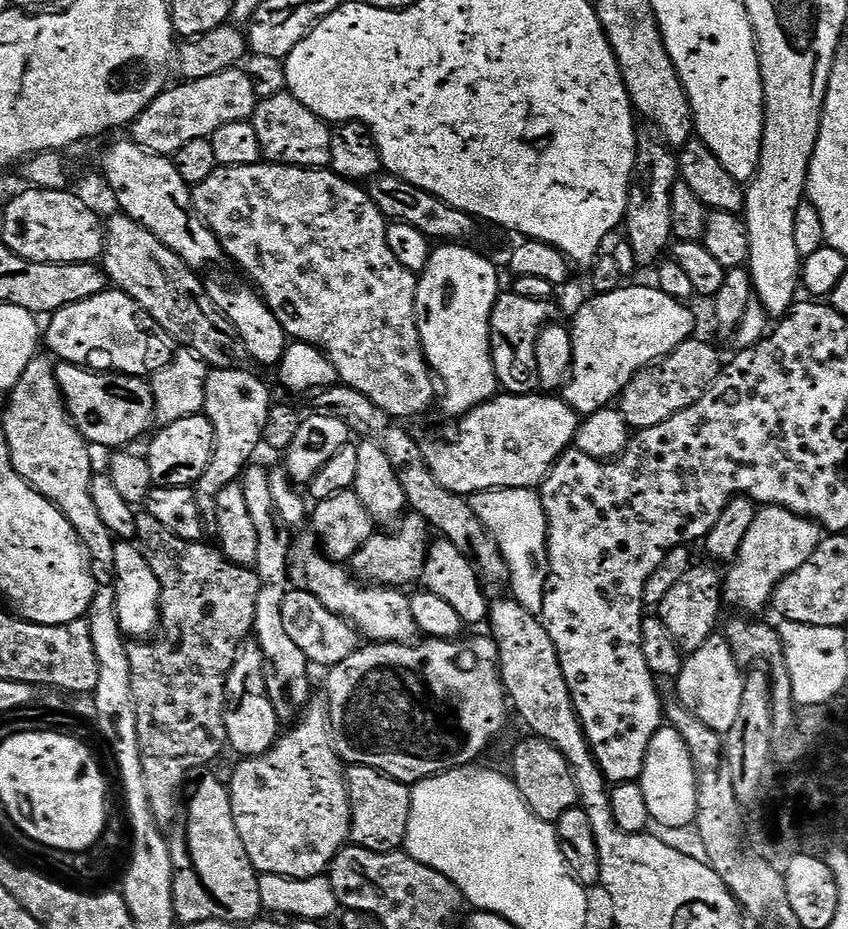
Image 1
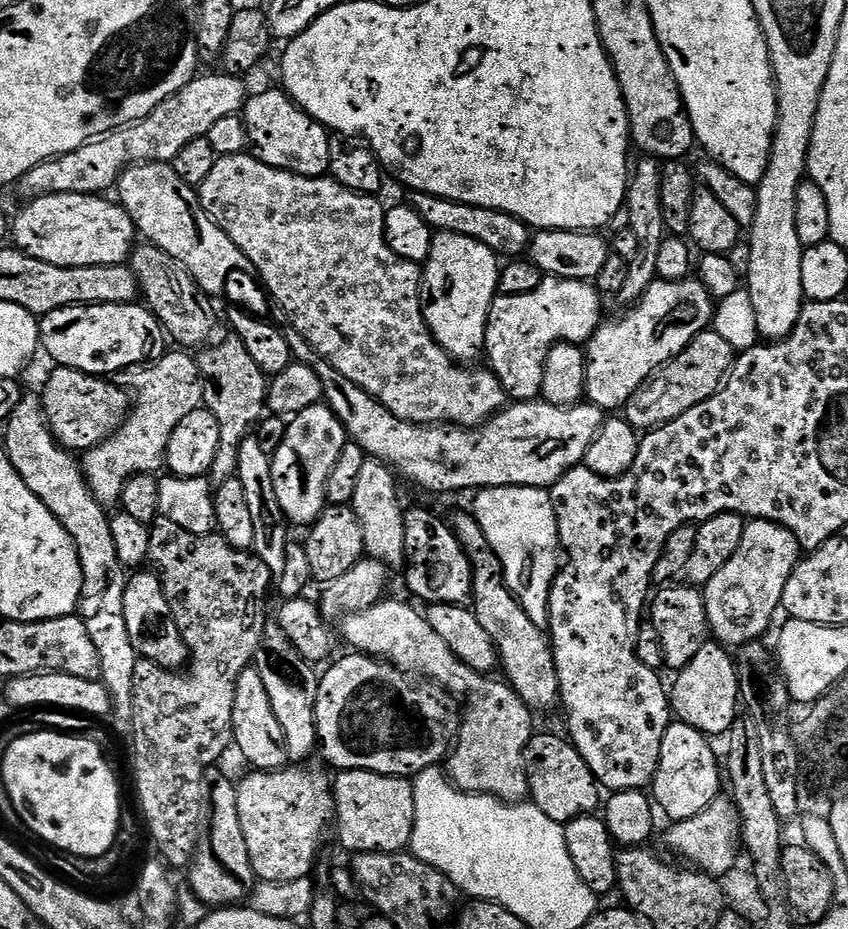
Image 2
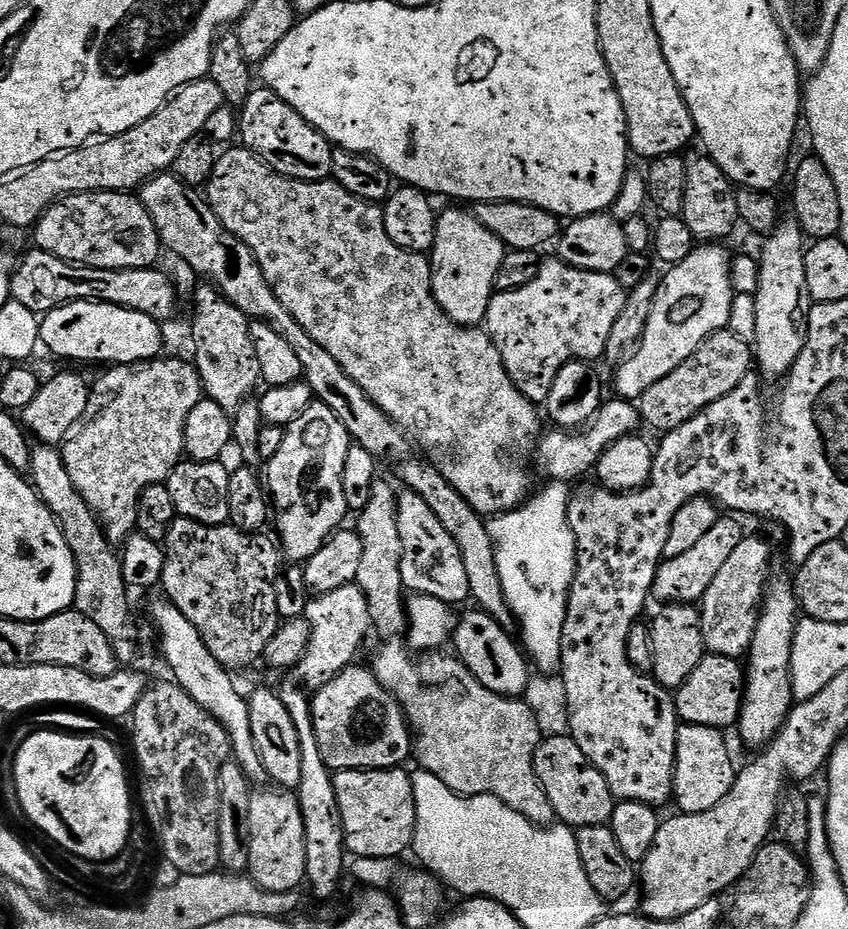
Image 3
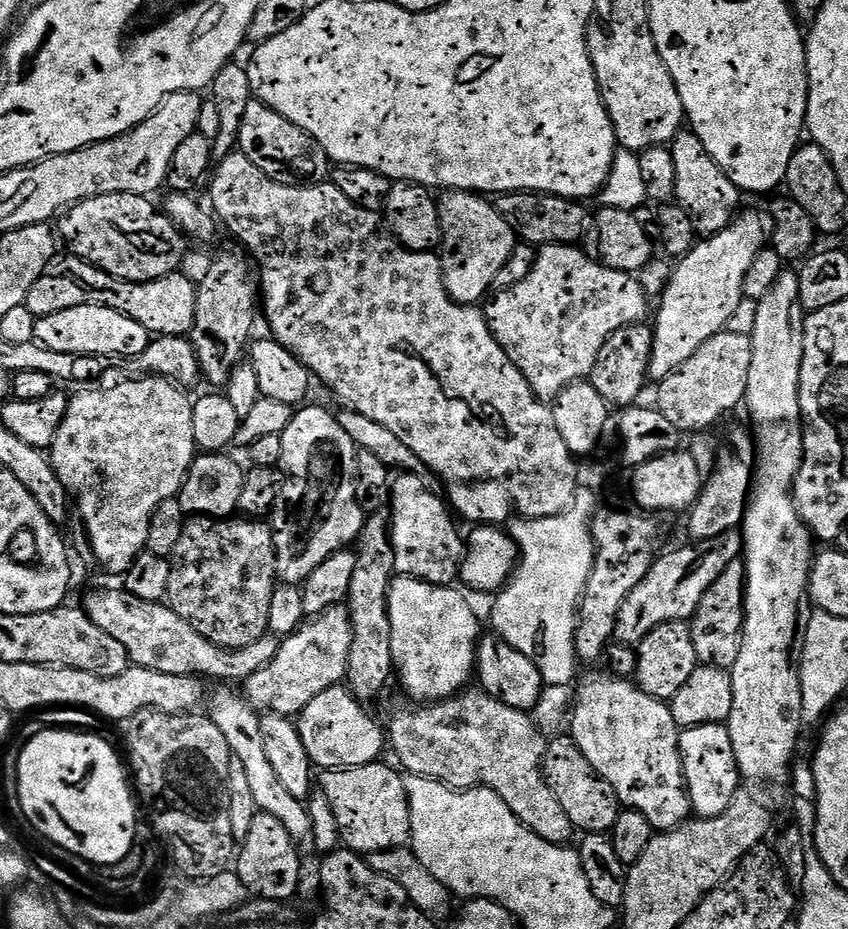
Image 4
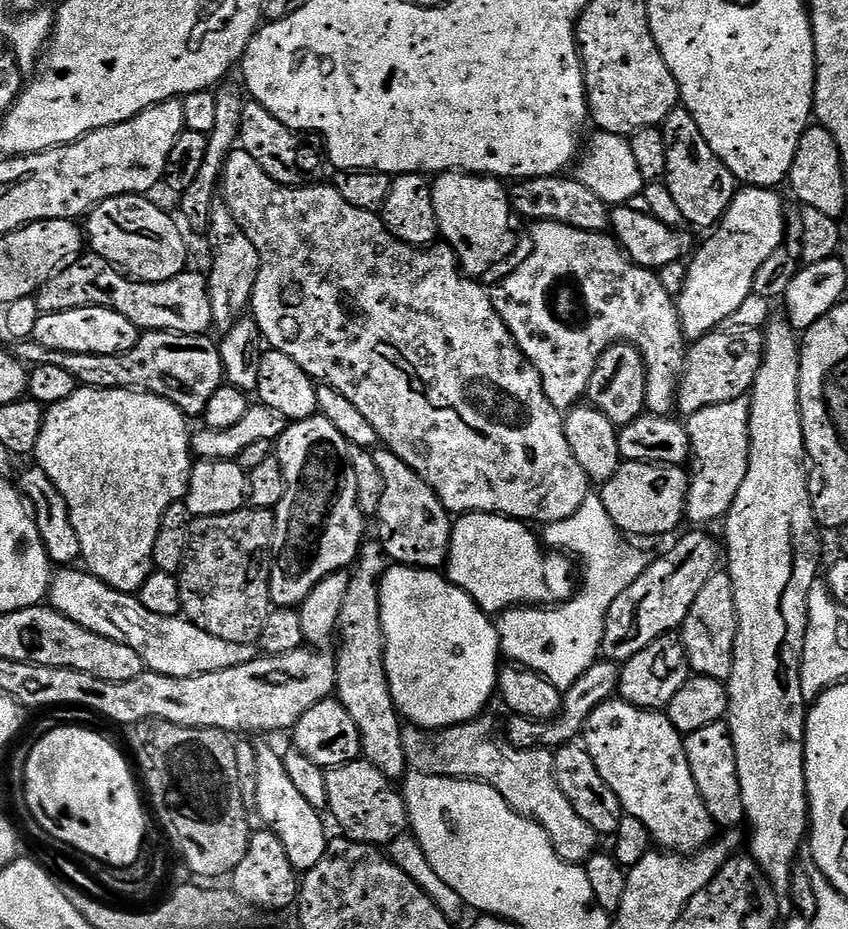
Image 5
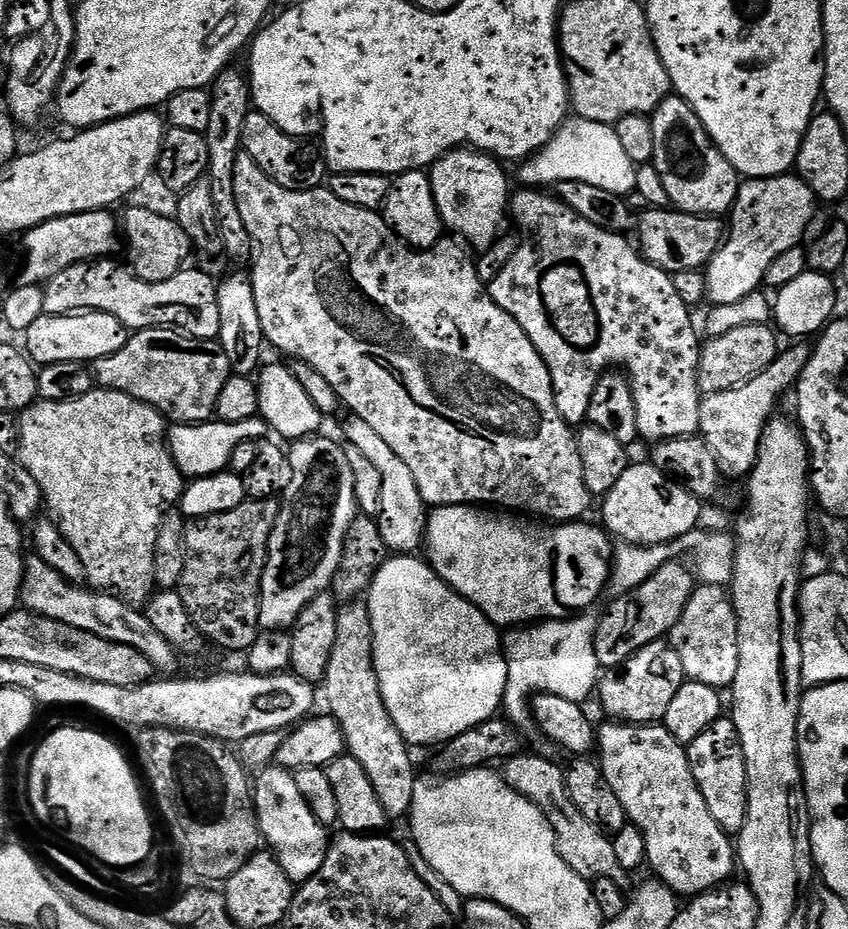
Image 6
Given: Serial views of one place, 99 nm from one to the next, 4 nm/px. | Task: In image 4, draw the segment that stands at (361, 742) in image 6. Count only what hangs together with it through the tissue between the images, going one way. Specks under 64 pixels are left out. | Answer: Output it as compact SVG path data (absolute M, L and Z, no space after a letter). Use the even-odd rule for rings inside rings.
M372 514L364 521L364 528L360 531L360 538L355 545L356 565L354 578L350 581L350 590L346 607L352 617L352 641L350 642L350 662L346 686L360 700L371 702L380 691L388 684L388 679L393 679L392 651L390 650L390 614L388 613L388 592L392 588L396 563L392 549L392 529L390 520L384 514Z

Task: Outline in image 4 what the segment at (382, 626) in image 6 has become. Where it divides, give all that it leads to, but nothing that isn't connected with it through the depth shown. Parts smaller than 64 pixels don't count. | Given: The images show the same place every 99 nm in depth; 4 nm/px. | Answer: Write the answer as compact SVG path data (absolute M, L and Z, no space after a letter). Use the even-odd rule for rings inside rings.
M397 575L392 582L392 588L388 592L388 613L390 614L390 650L392 651L392 666L395 675L400 676L400 684L408 691L407 695L417 702L435 702L437 700L448 700L458 692L463 692L469 687L468 679L473 679L476 670L476 645L482 639L480 624L476 621L476 612L468 605L468 600L459 592L459 587L447 584L431 584L416 580L412 576Z

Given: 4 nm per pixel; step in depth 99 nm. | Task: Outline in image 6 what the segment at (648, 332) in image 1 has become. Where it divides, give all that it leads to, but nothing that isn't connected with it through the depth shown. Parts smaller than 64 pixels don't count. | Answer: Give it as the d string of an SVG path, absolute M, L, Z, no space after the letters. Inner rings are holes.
M795 174L767 176L761 180L745 179L740 185L736 204L730 213L732 224L730 220L726 239L706 265L704 281L708 287L707 299L712 300L713 305L729 304L738 302L738 298L746 298L746 294L757 291L764 283L766 270L770 270L770 262L774 262L778 254L786 254L786 250L801 247L802 241L809 235L808 227L816 216L816 207L818 201L810 186L806 186L806 182Z

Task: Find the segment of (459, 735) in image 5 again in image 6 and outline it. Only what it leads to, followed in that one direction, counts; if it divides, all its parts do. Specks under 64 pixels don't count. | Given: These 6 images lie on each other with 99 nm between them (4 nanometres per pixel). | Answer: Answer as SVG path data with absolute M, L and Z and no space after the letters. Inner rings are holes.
M521 754L511 756L503 761L502 775L504 780L518 794L522 794L530 802L534 802L546 814L550 826L554 830L554 838L558 846L558 854L562 854L562 862L570 866L579 876L586 881L593 881L596 877L610 878L610 882L618 882L618 886L623 889L629 887L630 873L622 866L618 866L618 858L614 855L614 846L609 833L603 832L574 802L570 802L568 791L566 790L565 769L559 768L552 760L547 760L544 756L528 756Z

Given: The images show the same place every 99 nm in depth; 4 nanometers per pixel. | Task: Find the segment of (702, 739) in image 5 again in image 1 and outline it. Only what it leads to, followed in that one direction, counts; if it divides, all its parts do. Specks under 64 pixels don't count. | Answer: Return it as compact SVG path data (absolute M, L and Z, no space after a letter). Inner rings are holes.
M662 726L656 731L654 738L650 738L650 750L646 750L646 762L642 766L638 783L646 798L646 810L650 810L653 825L689 829L695 825L696 812L699 809L699 778L690 747L674 727Z

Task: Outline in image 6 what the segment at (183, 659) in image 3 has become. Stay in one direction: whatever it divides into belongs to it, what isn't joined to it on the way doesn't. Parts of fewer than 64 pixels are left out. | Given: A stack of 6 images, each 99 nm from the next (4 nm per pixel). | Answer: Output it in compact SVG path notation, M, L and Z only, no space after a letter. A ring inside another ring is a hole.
M279 766L263 768L254 780L254 803L263 843L276 857L282 870L286 870L293 884L299 886L314 878L314 874L322 870L322 862L326 862L330 832L321 826L318 818L314 818L310 806L306 806L306 798L302 798L298 791L295 775Z

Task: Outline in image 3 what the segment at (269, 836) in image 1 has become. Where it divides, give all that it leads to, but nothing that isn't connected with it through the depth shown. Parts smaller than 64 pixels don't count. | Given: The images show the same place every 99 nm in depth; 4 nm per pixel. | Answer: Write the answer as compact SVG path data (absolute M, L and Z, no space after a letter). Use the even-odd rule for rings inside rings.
M256 790L249 795L246 813L248 837L247 875L262 890L295 892L305 883L306 834L300 813L300 803L288 790Z

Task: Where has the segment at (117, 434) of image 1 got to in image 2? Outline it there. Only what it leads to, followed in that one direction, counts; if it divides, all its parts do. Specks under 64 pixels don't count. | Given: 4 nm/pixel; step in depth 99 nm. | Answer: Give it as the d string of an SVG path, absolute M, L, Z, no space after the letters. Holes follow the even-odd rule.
M53 367L48 381L42 391L44 413L48 419L48 428L56 436L56 440L73 454L83 454L98 446L103 440L109 440L118 431L130 415L130 396L121 385L107 379L91 376L73 368Z

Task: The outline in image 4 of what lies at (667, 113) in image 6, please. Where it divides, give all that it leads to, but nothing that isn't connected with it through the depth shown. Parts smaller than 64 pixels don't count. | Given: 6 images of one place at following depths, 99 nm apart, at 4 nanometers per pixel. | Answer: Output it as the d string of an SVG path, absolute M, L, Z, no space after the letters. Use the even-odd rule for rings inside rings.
M681 130L672 139L670 147L674 154L674 171L677 174L675 203L679 204L683 212L696 219L694 228L697 233L719 232L741 207L740 189L734 186L734 182L730 182L730 178L717 166L714 158L710 158L706 146L702 146L695 132Z

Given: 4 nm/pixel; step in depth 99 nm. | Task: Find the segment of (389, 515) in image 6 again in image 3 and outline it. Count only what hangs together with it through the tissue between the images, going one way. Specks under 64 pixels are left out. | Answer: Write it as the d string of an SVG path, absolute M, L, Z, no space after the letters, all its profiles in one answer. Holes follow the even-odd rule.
M407 490L399 493L396 502L398 518L398 538L402 542L402 558L400 573L405 589L418 596L438 598L443 604L457 606L471 597L470 582L466 582L466 566L462 566L462 558L454 538L446 534L442 522L434 518L430 506L418 498L418 494Z

